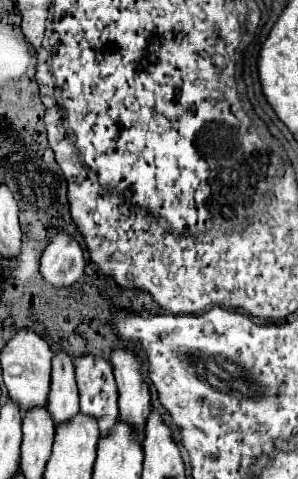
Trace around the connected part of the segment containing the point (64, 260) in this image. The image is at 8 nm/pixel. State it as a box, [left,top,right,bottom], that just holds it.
[41,233,83,287]

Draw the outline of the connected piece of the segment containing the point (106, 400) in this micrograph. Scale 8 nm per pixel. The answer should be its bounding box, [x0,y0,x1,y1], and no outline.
[75,353,119,435]

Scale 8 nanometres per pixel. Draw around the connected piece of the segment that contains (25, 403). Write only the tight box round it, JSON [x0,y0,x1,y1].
[1,329,51,411]

